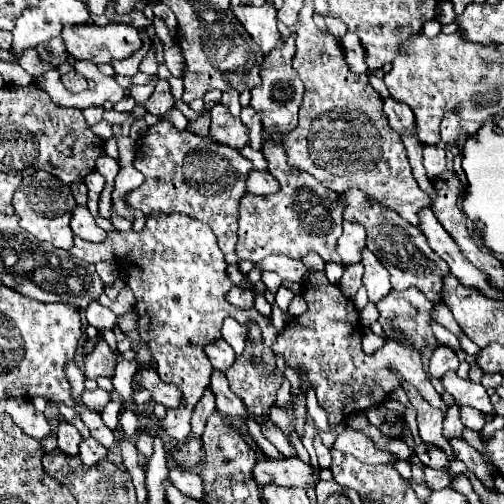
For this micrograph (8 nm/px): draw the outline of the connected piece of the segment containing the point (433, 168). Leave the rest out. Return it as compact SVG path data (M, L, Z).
M424 147L424 167L428 171L428 175L438 175L444 169L446 163L446 151L440 147Z

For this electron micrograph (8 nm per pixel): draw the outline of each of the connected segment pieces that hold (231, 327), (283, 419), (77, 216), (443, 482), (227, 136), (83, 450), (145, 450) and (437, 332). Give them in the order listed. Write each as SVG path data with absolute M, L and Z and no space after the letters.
M228 317L224 319L224 325L222 325L222 337L234 347L236 353L242 353L244 343L248 339L248 327L240 325L234 317Z
M288 405L288 409L280 409L280 407L272 407L268 417L290 437L290 431L294 431L294 417L292 417L292 407Z
M76 207L74 213L72 213L72 223L70 225L72 225L74 235L78 235L84 241L102 243L106 239L106 231L96 225L96 221L90 215L88 207Z
M426 467L426 485L432 489L448 489L452 487L452 475L446 471L438 471L438 469L430 469Z
M214 105L210 109L210 135L216 143L228 147L244 147L248 143L248 131L238 117L232 117L224 105Z
M88 437L80 443L80 459L84 465L92 467L92 465L98 465L104 457L106 457L108 449L104 445L100 445L96 439Z
M142 433L142 435L138 437L138 441L136 441L136 447L138 447L138 451L140 451L146 459L150 459L150 457L152 457L152 435Z
M432 323L430 325L432 327L432 333L434 333L434 337L442 343L442 345L448 345L448 347L452 347L452 349L460 349L460 343L458 343L458 337L454 335L454 333L450 333L448 329L444 329L440 323Z

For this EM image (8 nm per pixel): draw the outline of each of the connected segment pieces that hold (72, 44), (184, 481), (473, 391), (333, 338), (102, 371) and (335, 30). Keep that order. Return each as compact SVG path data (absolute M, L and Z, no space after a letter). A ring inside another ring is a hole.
M108 23L104 27L98 25L66 25L62 27L62 41L66 45L66 51L74 59L86 59L92 63L110 63L114 59L126 59L136 49L140 49L140 31L132 25L124 23Z
M172 467L170 479L172 479L172 485L176 485L176 489L180 489L180 493L202 499L202 483L200 483L200 477L196 471L184 471L184 469Z
M446 373L442 379L442 385L456 399L458 405L474 407L474 409L478 409L486 415L492 415L492 417L496 415L490 399L488 399L488 393L480 383L472 383L470 379L464 381L456 373Z
M324 273L308 275L304 285L304 299L308 303L306 313L287 324L278 335L272 351L276 355L284 355L286 363L292 367L306 367L308 383L314 387L318 403L328 413L328 421L332 425L338 425L342 419L368 407L384 403L388 393L392 393L402 383L412 383L432 407L442 411L448 409L424 373L422 357L416 347L390 339L386 351L378 351L374 355L364 353L358 311L354 309L354 303L342 295L340 287L332 285Z
M98 341L94 345L94 351L90 357L84 357L84 375L86 379L98 379L98 377L114 377L116 367L116 353L106 341Z
M323 16L328 31L335 37L342 37L348 32L347 25L338 18Z

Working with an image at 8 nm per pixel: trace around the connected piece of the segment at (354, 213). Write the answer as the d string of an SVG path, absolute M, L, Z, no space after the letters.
M350 189L344 193L344 219L354 221L366 227L366 247L380 259L380 263L388 269L390 281L394 289L408 289L416 287L420 289L430 301L440 301L440 275L444 269L440 269L440 263L436 265L436 253L428 247L426 237L400 219L396 211L386 209L382 205L370 203L370 199L360 189Z

